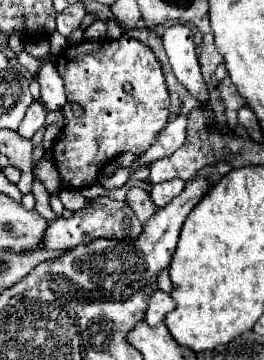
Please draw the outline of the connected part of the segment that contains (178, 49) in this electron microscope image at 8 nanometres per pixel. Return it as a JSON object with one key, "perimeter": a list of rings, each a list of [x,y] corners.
{"perimeter":[[[181,24],[167,28],[163,34],[163,46],[165,46],[165,52],[169,56],[169,62],[177,80],[189,90],[191,96],[195,96],[203,106],[207,106],[209,92],[201,76],[191,30]]]}

